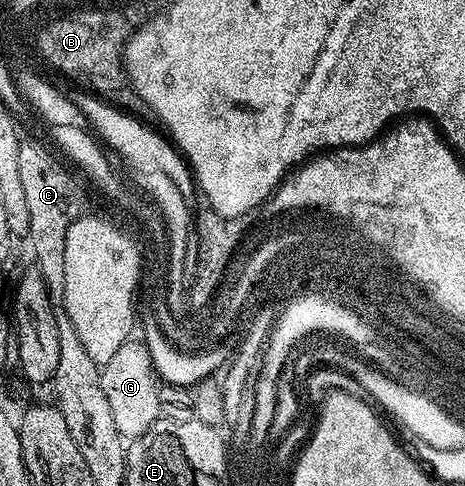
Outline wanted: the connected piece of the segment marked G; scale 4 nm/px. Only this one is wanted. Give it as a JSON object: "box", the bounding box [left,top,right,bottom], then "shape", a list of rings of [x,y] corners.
{"box":[100,339,161,438],"shape":[[[130,339],[122,343],[122,347],[118,347],[118,351],[102,366],[100,378],[102,391],[106,391],[110,411],[114,414],[114,427],[118,427],[121,438],[141,437],[155,421],[161,420],[161,382],[143,340]]]}

